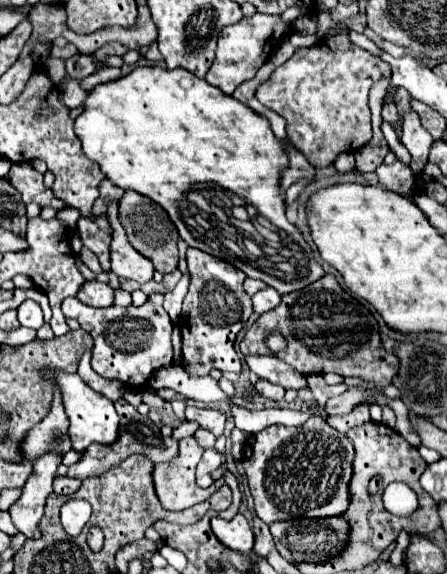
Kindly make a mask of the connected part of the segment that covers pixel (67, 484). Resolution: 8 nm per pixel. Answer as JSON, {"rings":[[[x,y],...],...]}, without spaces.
{"rings":[[[61,476],[54,479],[53,491],[56,492],[56,494],[70,496],[70,494],[74,494],[74,492],[76,492],[80,486],[82,486],[82,480],[68,478],[68,476]]]}

